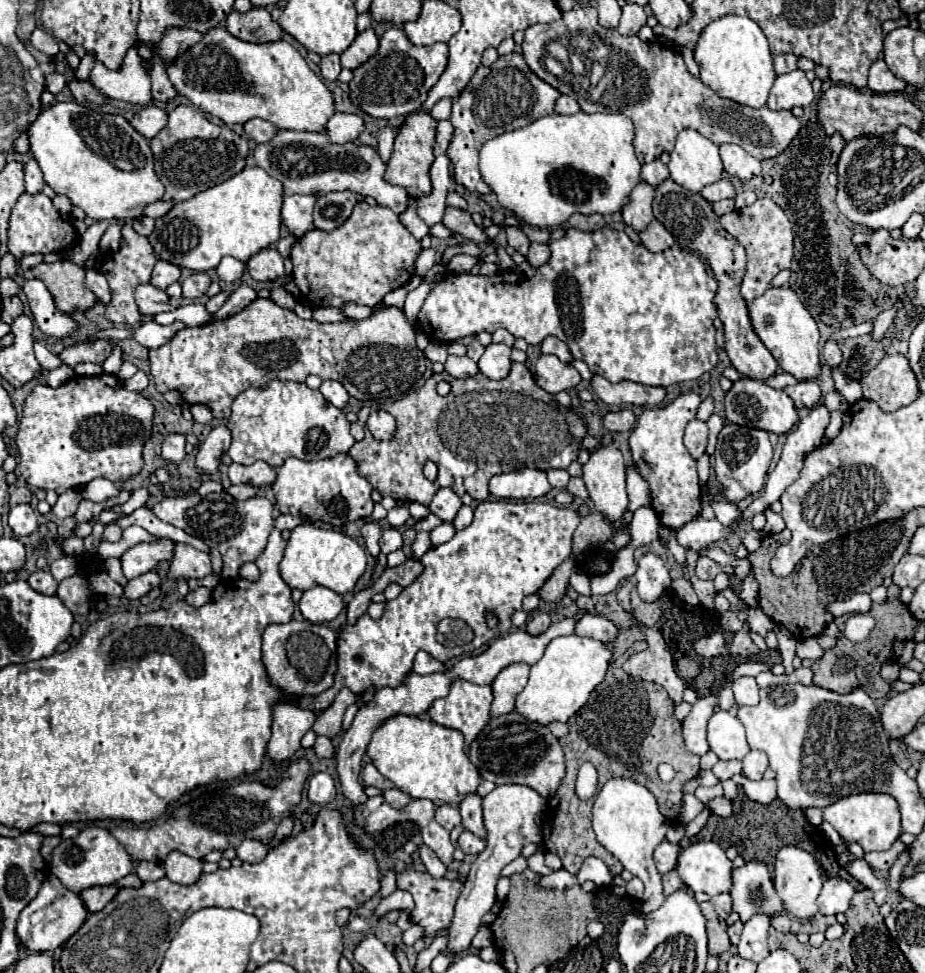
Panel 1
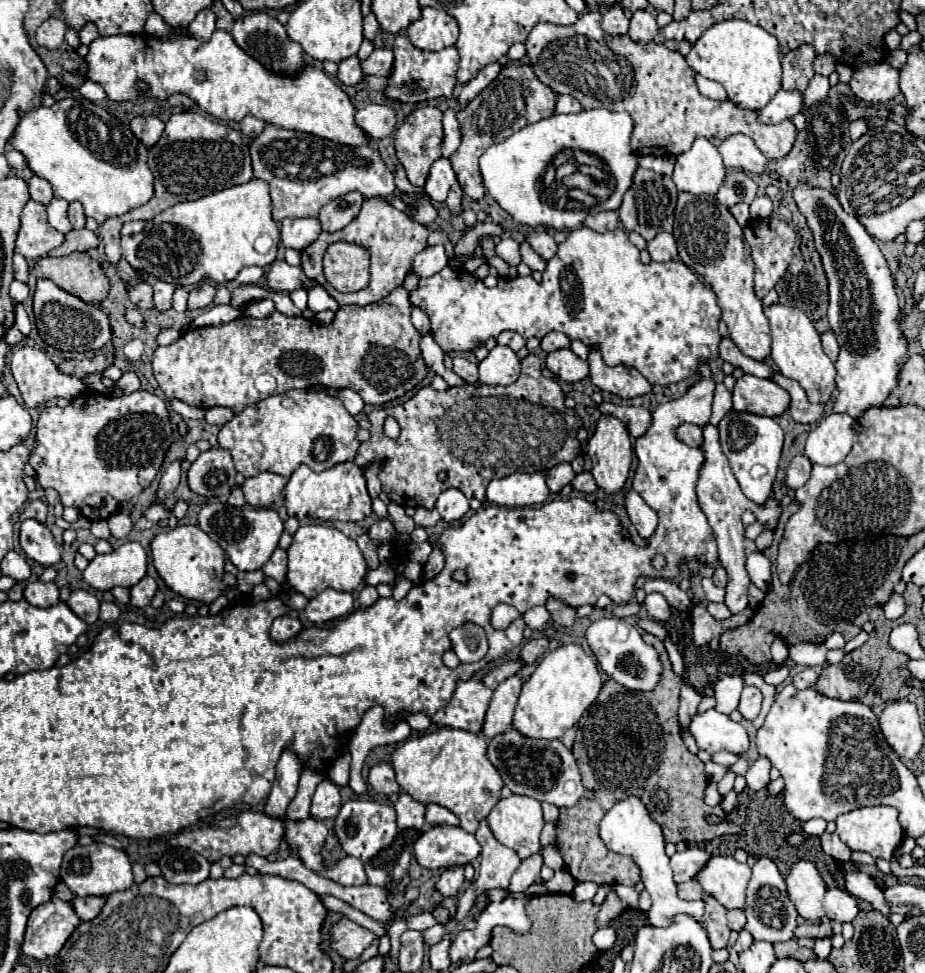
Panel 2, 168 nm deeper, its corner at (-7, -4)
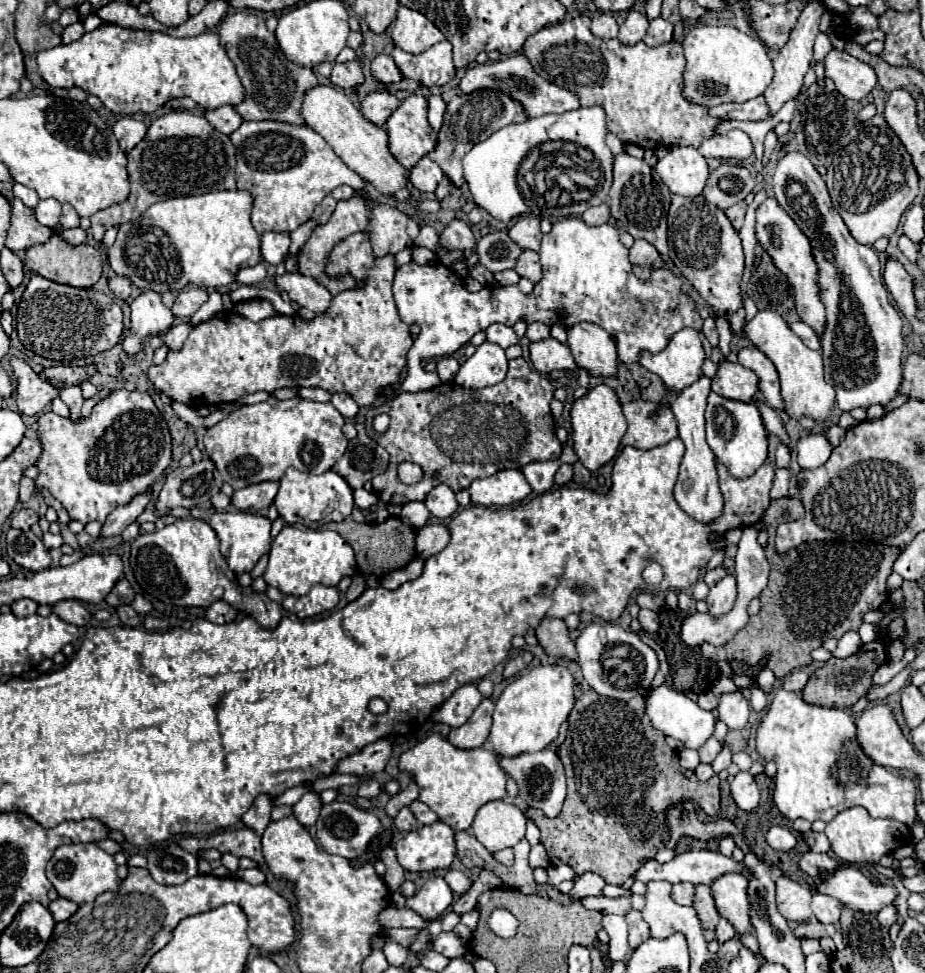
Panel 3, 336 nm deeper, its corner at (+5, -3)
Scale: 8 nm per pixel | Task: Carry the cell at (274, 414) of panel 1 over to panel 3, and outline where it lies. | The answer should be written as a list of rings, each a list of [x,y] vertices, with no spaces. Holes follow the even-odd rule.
[[[271,395],[263,403],[245,405],[241,409],[231,411],[223,421],[207,429],[203,443],[209,459],[217,465],[223,481],[229,483],[233,489],[241,489],[261,481],[279,481],[287,467],[295,467],[299,471],[317,473],[317,475],[329,471],[347,449],[347,439],[341,431],[343,425],[345,425],[345,419],[341,417],[341,413],[337,413],[337,409],[331,403],[317,403],[303,397],[279,401],[277,397]]]

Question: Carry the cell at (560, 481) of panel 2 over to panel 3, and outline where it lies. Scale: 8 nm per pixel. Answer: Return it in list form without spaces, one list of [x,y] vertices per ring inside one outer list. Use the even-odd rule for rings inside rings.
[[[559,459],[537,461],[537,463],[525,465],[521,471],[523,471],[527,483],[531,485],[531,489],[535,493],[545,493],[545,491],[549,491],[553,487],[553,477],[555,477],[559,465],[561,465]]]

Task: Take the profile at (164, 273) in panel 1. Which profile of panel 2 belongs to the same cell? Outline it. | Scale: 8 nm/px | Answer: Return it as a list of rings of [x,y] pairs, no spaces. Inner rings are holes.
[[[161,280],[155,282],[155,286],[153,286],[153,292],[155,292],[153,294],[153,304],[159,312],[165,312],[165,310],[171,308],[173,290],[175,290],[175,286],[169,286],[167,282],[161,282]]]

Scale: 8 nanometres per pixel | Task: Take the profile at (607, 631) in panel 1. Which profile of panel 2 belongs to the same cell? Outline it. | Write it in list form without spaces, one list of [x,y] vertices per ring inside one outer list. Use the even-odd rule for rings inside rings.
[[[601,618],[593,622],[585,632],[587,644],[597,658],[599,668],[613,678],[619,686],[635,692],[651,692],[661,676],[663,664],[653,646],[645,644],[637,626],[625,618]]]

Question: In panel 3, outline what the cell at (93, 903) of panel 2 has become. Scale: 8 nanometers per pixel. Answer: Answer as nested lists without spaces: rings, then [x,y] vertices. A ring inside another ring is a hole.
[[[63,897],[49,903],[49,911],[53,913],[55,921],[67,921],[73,913],[77,913],[77,909],[79,909],[77,903],[73,903],[69,899],[63,899]]]

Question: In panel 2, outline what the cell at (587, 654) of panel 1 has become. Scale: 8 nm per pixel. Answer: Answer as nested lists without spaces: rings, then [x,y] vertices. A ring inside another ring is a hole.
[[[565,644],[557,650],[549,652],[523,682],[515,714],[513,714],[513,728],[533,740],[557,740],[561,738],[571,726],[575,726],[581,714],[593,704],[601,690],[601,672],[595,660],[583,652],[579,644]]]

